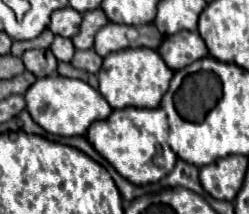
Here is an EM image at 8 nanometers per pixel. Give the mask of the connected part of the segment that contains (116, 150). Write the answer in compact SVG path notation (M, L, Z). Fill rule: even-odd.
M162 107L114 109L108 119L100 119L90 125L86 139L124 179L128 179L134 185L146 185L146 183L160 181L164 175L172 171L172 165L178 159L168 143L170 123Z

